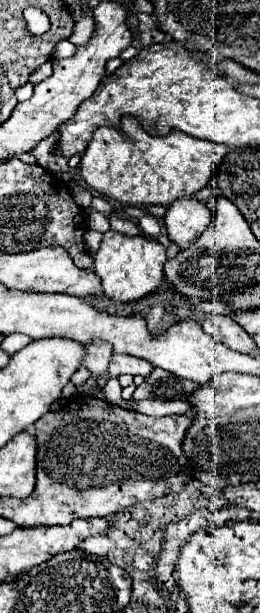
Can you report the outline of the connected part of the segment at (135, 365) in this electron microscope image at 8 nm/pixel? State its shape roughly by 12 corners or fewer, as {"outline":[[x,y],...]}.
{"outline":[[113,355],[109,377],[147,377],[153,367],[131,355]]}

